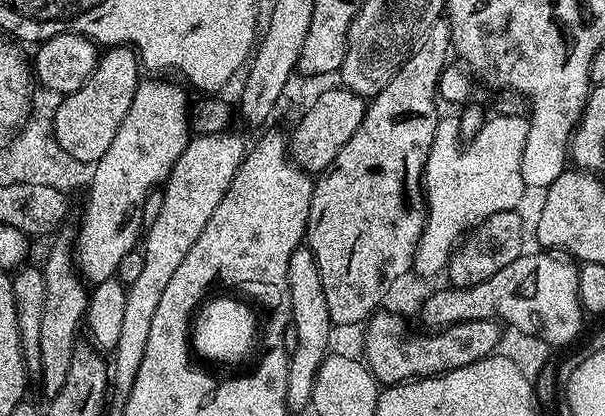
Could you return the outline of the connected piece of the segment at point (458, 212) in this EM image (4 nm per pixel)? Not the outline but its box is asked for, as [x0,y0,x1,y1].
[413,113,529,276]

